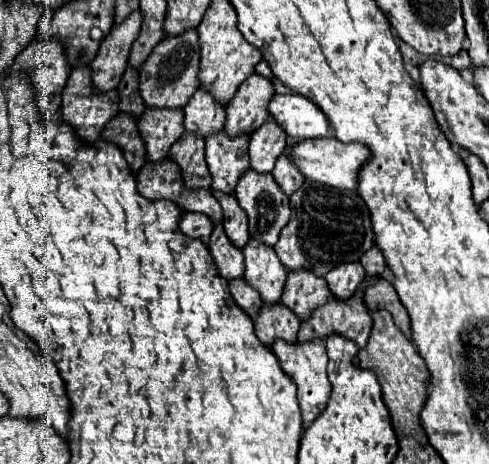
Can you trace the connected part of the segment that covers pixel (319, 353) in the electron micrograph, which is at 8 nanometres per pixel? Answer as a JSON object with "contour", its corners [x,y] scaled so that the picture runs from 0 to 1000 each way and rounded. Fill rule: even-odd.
{"contour":[[[562,735],[558,761],[571,774],[575,795],[599,817],[607,830],[607,864],[616,877],[616,907],[620,920],[632,920],[656,886],[669,877],[669,860],[677,847],[677,830],[669,817],[669,761],[665,761],[665,739],[661,735],[636,735],[636,739],[607,739],[607,744],[587,744],[583,735]]]}

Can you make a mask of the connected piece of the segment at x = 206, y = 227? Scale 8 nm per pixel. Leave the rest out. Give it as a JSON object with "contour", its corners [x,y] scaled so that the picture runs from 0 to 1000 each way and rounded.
{"contour":[[[374,459],[374,468],[366,472],[366,494],[382,511],[407,515],[415,524],[423,524],[436,502],[431,476],[423,476],[423,468],[407,468],[407,459]]]}

